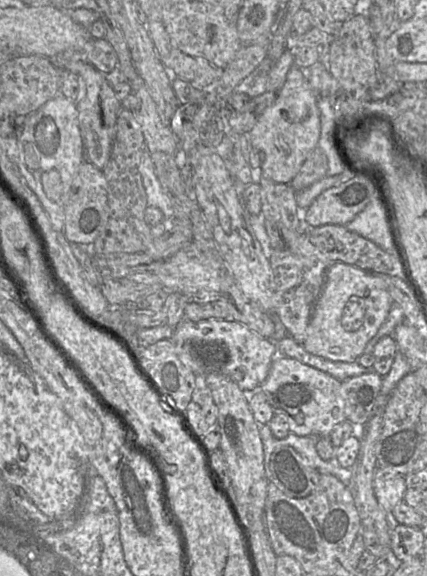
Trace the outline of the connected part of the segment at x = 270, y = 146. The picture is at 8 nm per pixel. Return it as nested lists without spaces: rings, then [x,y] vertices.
[[[296,65],[290,69],[286,82],[276,92],[275,100],[258,116],[248,133],[250,143],[257,151],[263,175],[276,183],[290,184],[300,171],[309,153],[321,136],[319,95],[311,88],[304,70]]]

